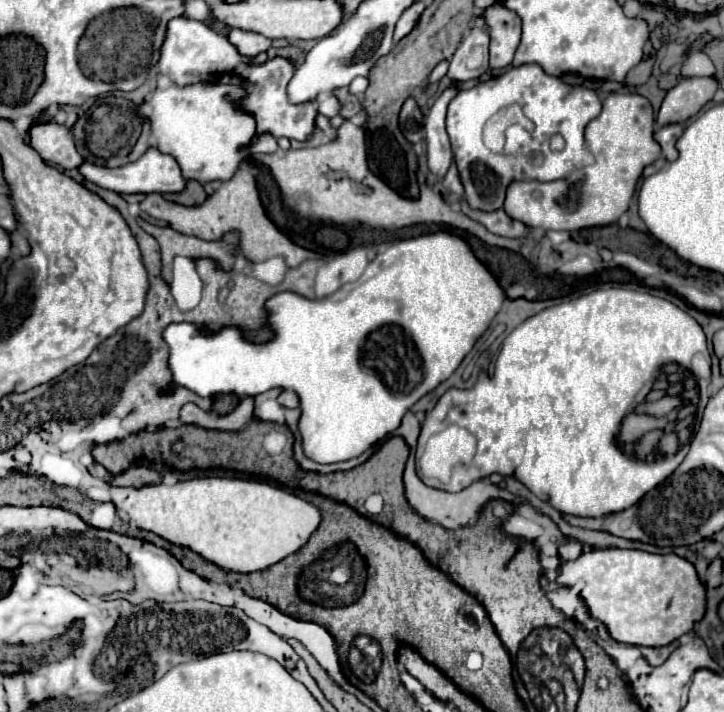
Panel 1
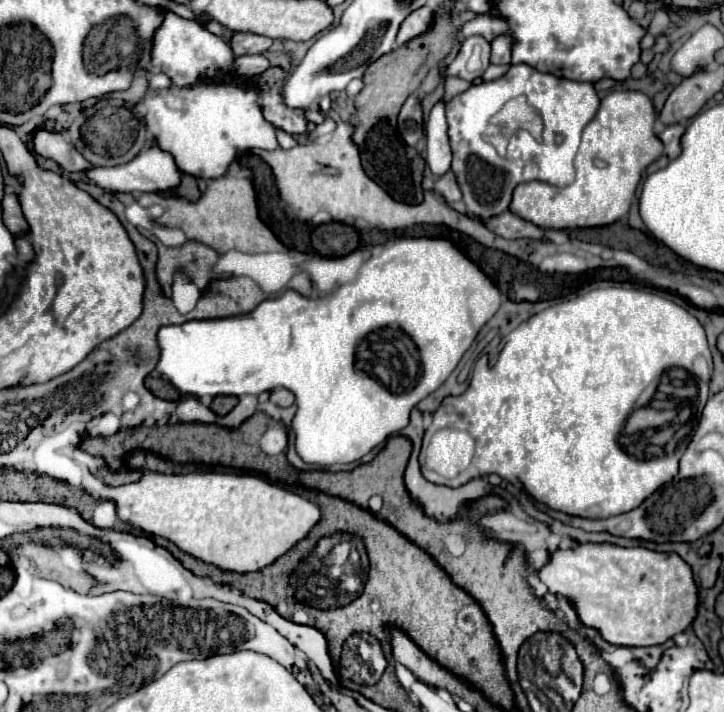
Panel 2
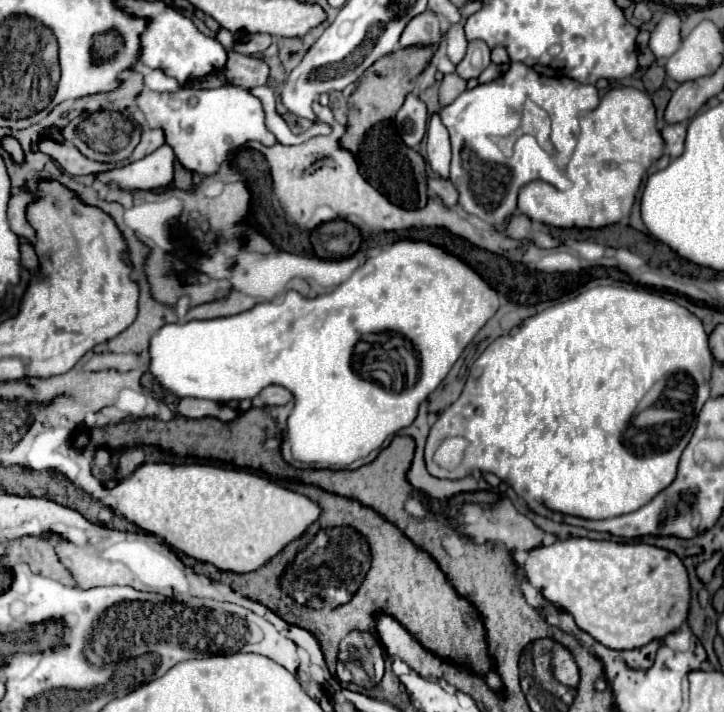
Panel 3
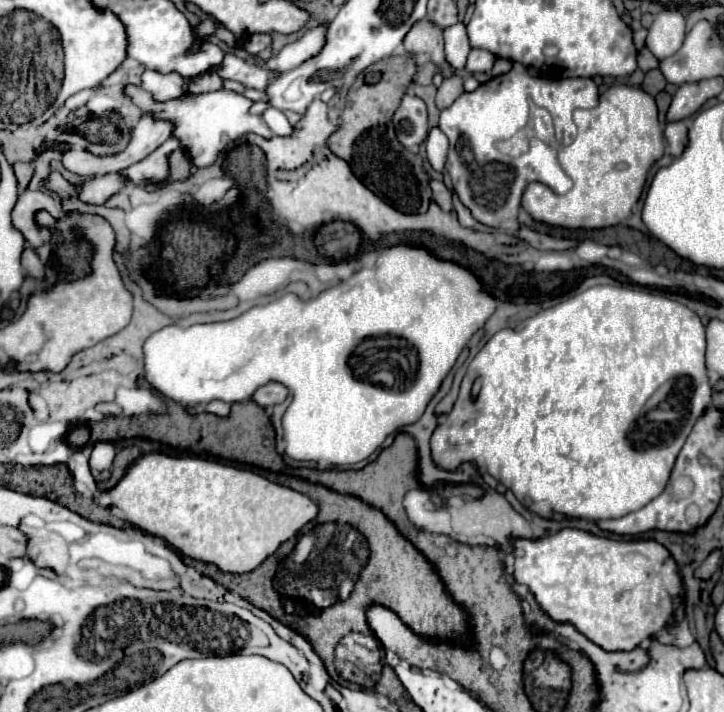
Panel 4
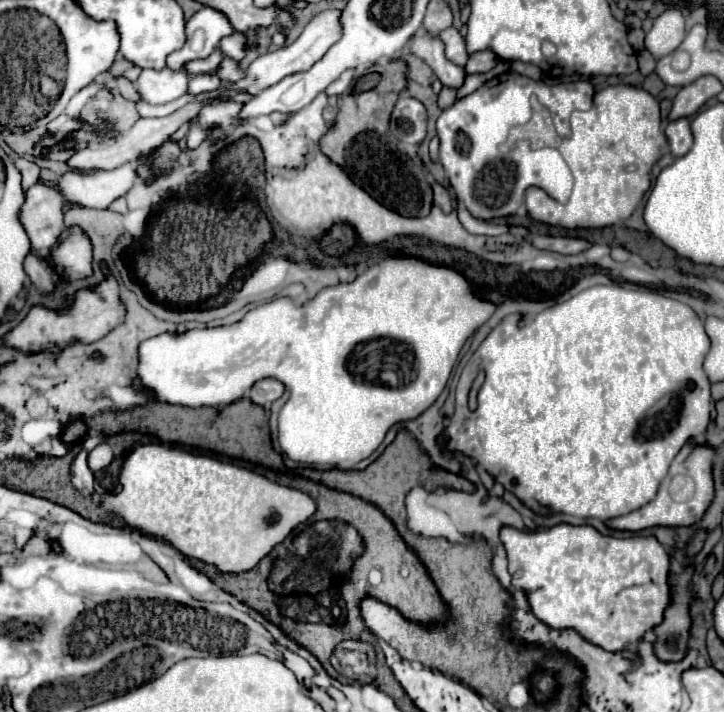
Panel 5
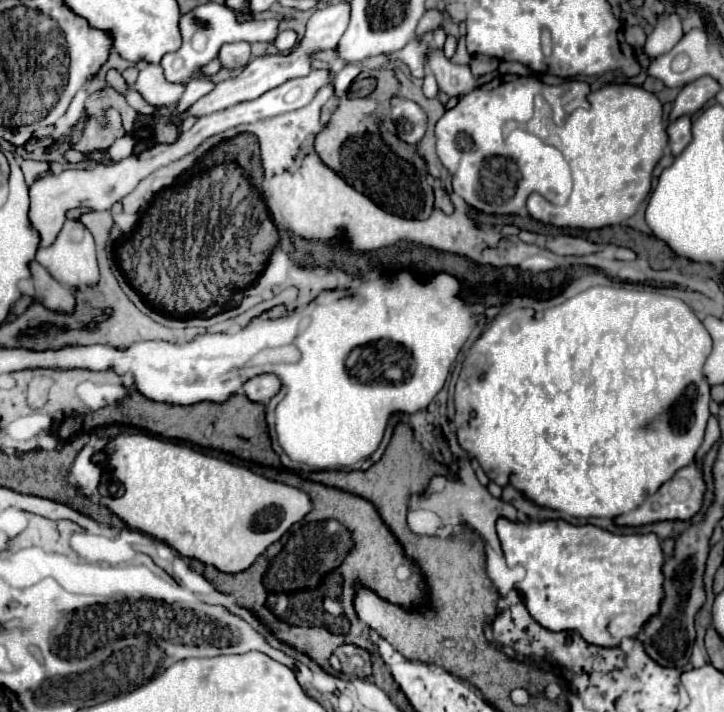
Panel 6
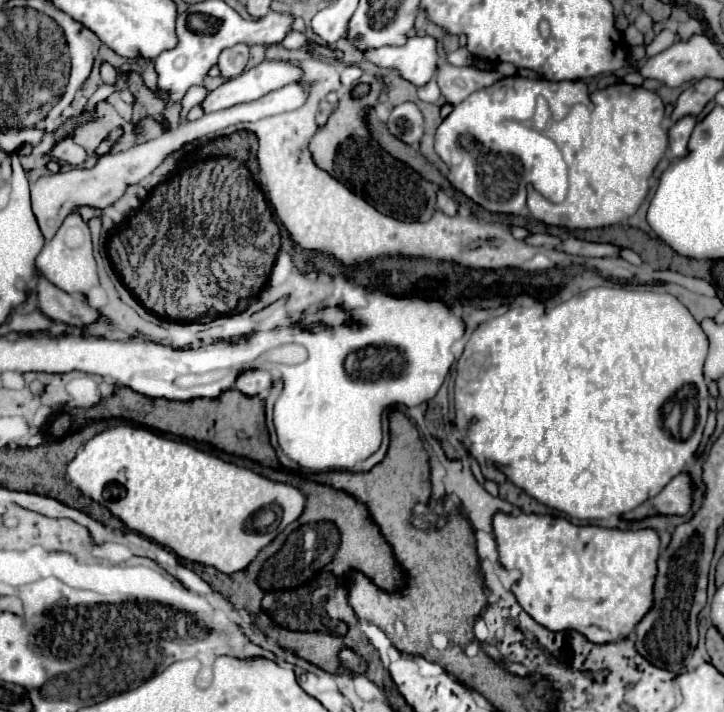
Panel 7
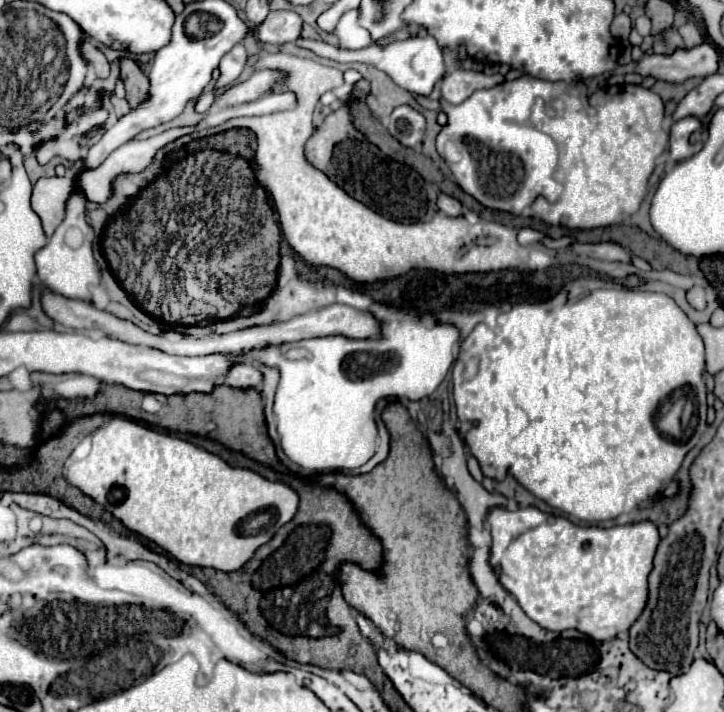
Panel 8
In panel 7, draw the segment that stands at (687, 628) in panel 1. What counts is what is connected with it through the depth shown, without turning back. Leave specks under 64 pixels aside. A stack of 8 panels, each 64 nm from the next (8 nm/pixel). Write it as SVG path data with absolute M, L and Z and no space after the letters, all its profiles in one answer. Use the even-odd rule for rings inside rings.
M498 512L492 520L494 526L494 536L496 536L496 544L498 544L498 552L500 552L500 562L506 568L518 568L522 572L522 578L512 586L514 596L518 598L518 604L544 628L552 630L552 632L560 632L560 630L576 630L582 636L586 636L590 642L594 644L606 644L612 642L614 638L624 638L628 634L634 632L634 626L648 614L650 606L654 606L654 578L658 574L658 556L660 556L660 540L658 534L654 530L610 530L610 528L600 528L600 526L574 526L570 524L566 518L554 518L554 516L536 516L536 514L502 514Z

